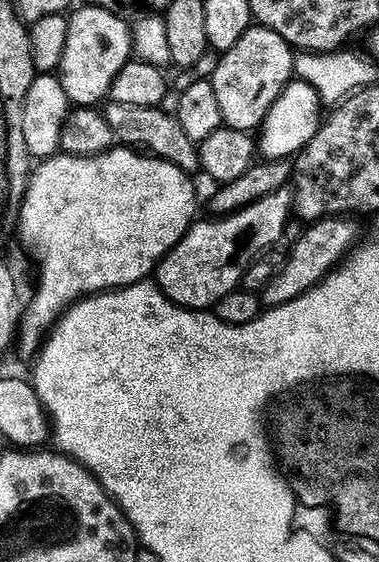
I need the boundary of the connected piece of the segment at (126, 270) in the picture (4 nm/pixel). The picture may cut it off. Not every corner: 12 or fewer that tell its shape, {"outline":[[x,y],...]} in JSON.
{"outline":[[125,146],[31,171],[26,356],[79,300],[141,284],[195,223],[175,164]]}

